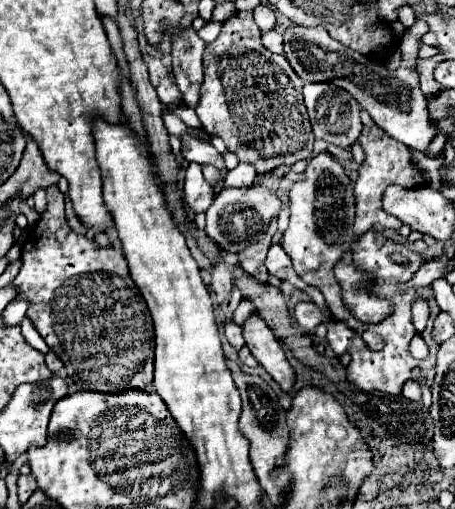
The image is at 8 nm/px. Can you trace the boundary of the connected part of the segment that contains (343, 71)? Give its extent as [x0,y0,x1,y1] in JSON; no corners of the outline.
[283,19,437,153]

